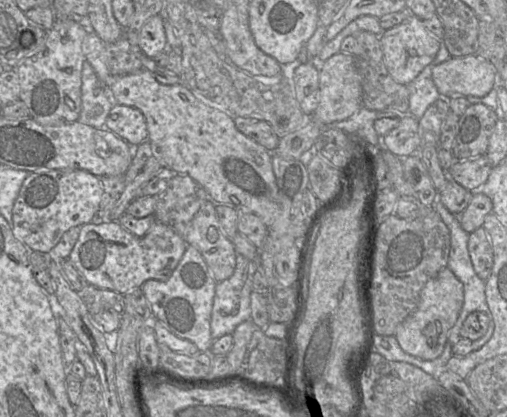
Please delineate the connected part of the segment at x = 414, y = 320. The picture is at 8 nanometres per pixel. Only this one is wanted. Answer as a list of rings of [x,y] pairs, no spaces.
[[[448,267],[441,269],[420,292],[417,308],[402,321],[395,338],[409,355],[422,360],[434,360],[443,352],[450,329],[454,326],[464,301],[464,287]]]

